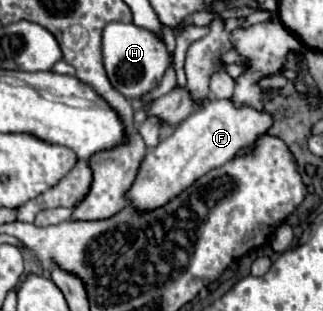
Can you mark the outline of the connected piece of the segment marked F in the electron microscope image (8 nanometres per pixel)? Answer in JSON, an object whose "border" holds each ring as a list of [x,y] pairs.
{"border":[[[229,99],[207,101],[201,109],[193,111],[177,129],[163,139],[155,149],[149,149],[135,183],[125,193],[125,199],[137,213],[155,211],[191,187],[207,171],[225,165],[241,149],[255,143],[255,139],[271,127],[273,119],[269,113],[255,111],[251,107],[237,109]]]}

